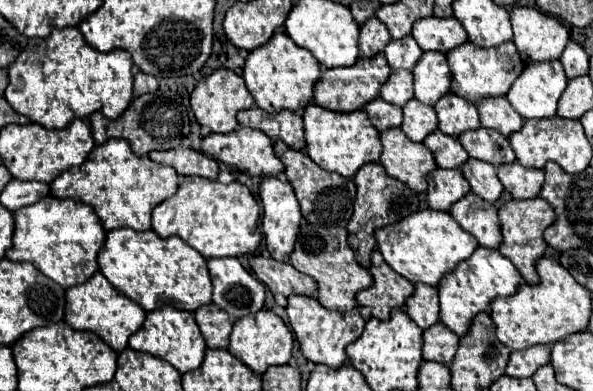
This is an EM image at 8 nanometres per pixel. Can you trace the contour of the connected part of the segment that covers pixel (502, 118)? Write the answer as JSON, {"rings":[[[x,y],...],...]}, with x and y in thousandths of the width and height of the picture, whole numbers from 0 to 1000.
{"rings":[[[838,246],[835,256],[815,256],[815,266],[804,266],[804,281],[811,322],[841,332],[848,348],[858,348],[882,322],[882,302],[862,276],[852,246]]]}

